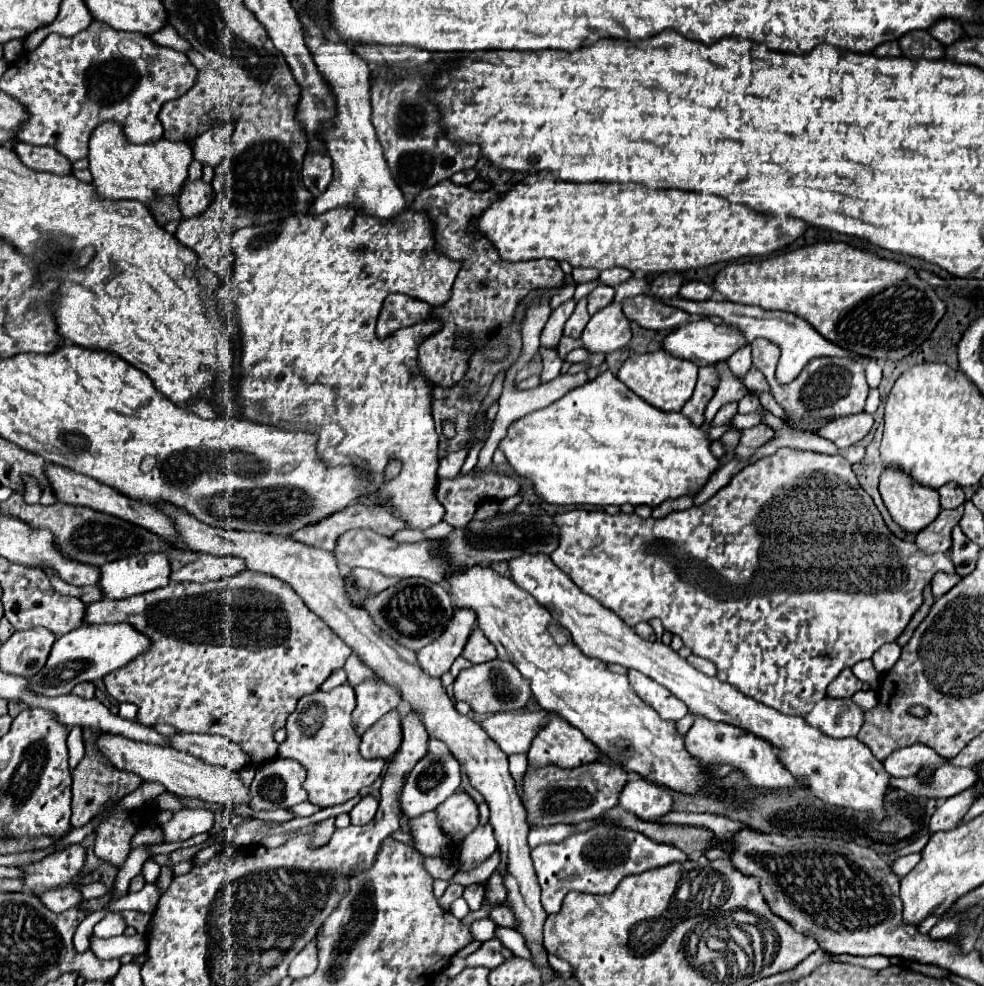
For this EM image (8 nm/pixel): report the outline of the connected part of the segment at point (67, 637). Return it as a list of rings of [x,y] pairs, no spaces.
[[[82,624],[80,628],[70,630],[54,642],[46,666],[28,680],[28,688],[34,694],[46,698],[68,694],[76,684],[94,682],[104,678],[114,668],[128,664],[134,660],[134,656],[146,652],[148,646],[150,640],[128,624]]]

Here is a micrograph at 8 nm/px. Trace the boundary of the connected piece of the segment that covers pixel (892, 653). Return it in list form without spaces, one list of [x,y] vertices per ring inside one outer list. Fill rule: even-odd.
[[[890,642],[890,644],[882,646],[882,648],[872,656],[874,668],[880,670],[882,674],[886,674],[886,672],[896,664],[896,660],[898,660],[898,656],[900,656],[900,650],[902,650],[902,648],[900,648],[896,642]]]

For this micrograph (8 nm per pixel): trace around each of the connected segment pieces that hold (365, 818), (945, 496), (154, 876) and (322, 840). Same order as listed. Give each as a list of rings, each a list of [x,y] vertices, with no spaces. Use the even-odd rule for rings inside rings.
[[[362,796],[360,802],[350,810],[352,824],[368,824],[378,810],[378,800],[372,796]]]
[[[950,482],[950,484],[944,484],[942,488],[938,488],[940,492],[940,502],[942,502],[942,508],[958,508],[960,504],[964,504],[964,492],[962,488],[956,484],[956,482]]]
[[[150,858],[150,860],[144,864],[142,874],[144,874],[146,882],[156,882],[156,880],[158,880],[158,876],[160,876],[160,866]]]
[[[328,818],[324,822],[320,822],[314,830],[312,830],[312,846],[314,848],[322,848],[322,844],[326,844],[326,840],[330,840],[330,836],[334,834],[336,826],[334,826],[334,818]]]

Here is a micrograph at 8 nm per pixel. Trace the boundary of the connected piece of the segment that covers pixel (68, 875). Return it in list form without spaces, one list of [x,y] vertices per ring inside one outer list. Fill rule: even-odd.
[[[74,844],[66,850],[46,856],[38,864],[24,866],[26,876],[22,882],[34,894],[42,894],[44,890],[54,888],[54,886],[70,886],[80,874],[84,860],[86,860],[84,848],[80,844]]]

